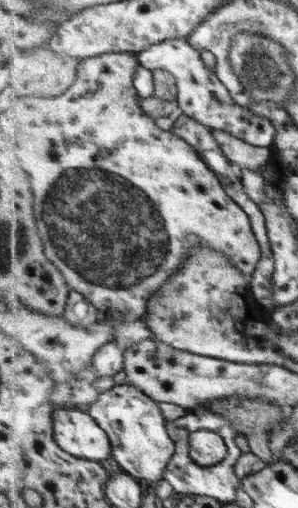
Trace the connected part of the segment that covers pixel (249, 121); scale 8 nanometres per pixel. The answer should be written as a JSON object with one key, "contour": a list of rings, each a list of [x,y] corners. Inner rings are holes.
{"contour":[[[174,38],[150,46],[139,54],[141,64],[153,72],[166,69],[176,75],[179,81],[180,111],[194,117],[204,125],[224,130],[259,147],[272,147],[276,129],[271,120],[255,115],[246,106],[240,105],[231,94],[229,87],[220,79],[216,70],[206,67],[202,55],[187,38]]]}

